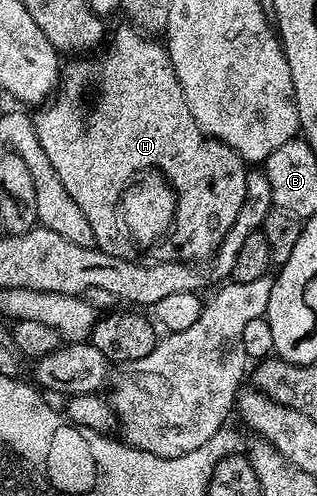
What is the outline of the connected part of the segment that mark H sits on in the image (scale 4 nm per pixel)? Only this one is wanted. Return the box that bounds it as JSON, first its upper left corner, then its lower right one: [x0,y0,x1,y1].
[34,23,249,263]

